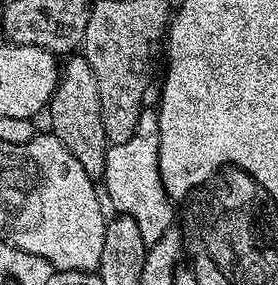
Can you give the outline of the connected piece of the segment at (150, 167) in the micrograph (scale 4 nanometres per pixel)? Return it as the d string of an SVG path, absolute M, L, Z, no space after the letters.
M152 108L142 109L135 135L127 143L109 145L113 153L125 153L125 173L133 173L133 218L146 246L153 246L174 224L174 202L166 195L159 171L159 127Z

